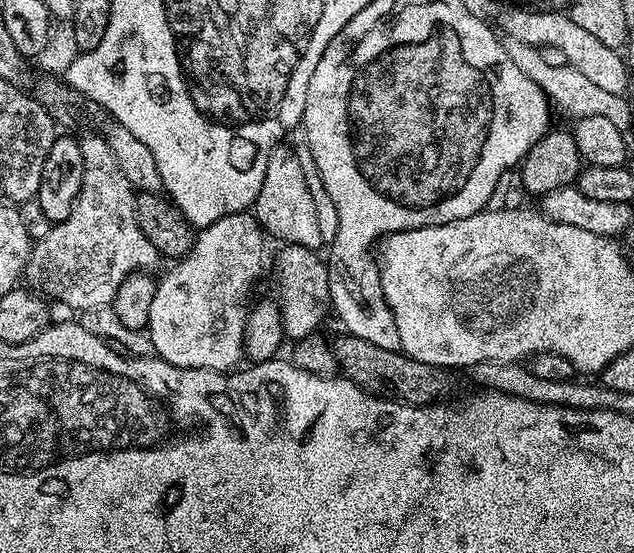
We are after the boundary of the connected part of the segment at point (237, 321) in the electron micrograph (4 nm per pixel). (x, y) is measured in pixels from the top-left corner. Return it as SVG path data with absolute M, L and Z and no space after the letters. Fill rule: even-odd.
M249 210L219 218L219 222L196 233L190 252L178 259L165 277L157 280L147 335L153 343L152 351L160 359L180 368L202 368L224 373L236 369L242 363L243 330L251 304L249 291L260 278L261 267L265 264L265 240L266 233L257 223L256 215Z

